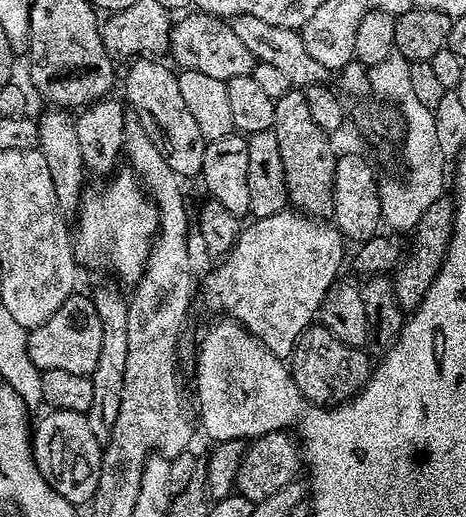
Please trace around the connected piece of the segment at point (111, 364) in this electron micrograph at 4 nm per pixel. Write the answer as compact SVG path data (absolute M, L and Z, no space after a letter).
M97 287L91 291L95 309L99 313L99 321L103 329L103 338L99 345L99 362L92 373L91 409L84 416L87 425L91 425L91 433L102 441L111 437L111 429L115 425L115 417L119 417L119 405L123 401L123 373L127 373L127 313L129 299L121 296L122 288Z

